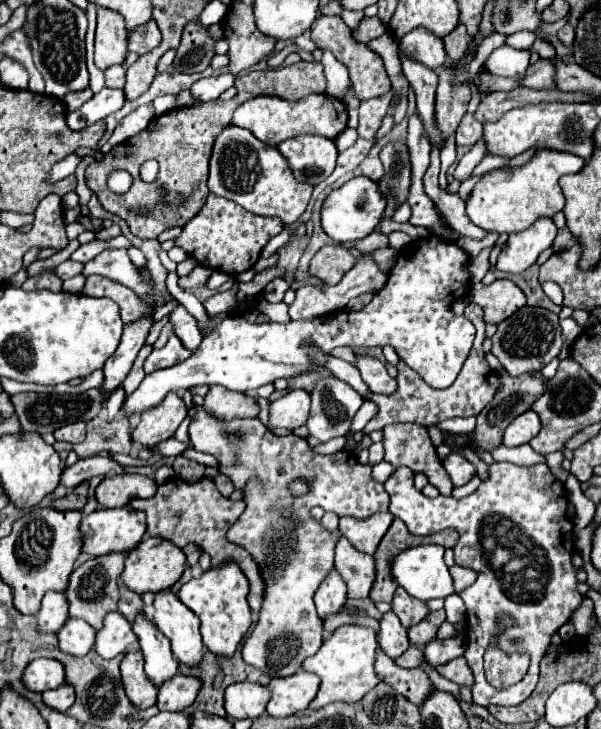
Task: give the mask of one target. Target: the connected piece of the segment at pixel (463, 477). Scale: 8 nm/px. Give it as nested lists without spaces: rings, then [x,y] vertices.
[[[453,452],[453,454],[443,462],[443,466],[445,466],[447,474],[451,476],[453,486],[463,486],[465,482],[469,482],[469,480],[477,474],[477,468],[475,468],[469,460],[465,460],[461,454],[457,454],[457,452]]]

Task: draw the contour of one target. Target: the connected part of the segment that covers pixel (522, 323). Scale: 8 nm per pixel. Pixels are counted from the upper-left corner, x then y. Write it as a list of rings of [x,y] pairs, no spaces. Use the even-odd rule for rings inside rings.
[[[523,306],[511,318],[503,320],[497,326],[491,352],[499,358],[499,362],[511,376],[521,376],[527,372],[539,372],[545,364],[549,364],[559,354],[561,346],[563,346],[563,338],[561,338],[559,316],[543,308]],[[533,324],[535,324],[535,330],[533,330]]]

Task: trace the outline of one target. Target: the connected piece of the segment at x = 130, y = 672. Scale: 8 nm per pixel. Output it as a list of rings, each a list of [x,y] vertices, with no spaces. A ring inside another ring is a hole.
[[[127,652],[121,662],[121,676],[123,686],[129,700],[139,708],[145,710],[157,702],[157,686],[147,678],[143,670],[143,654],[141,652]]]

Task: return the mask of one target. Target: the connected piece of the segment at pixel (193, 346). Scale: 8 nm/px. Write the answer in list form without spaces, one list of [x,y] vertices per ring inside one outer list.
[[[177,304],[177,306],[167,314],[167,318],[169,318],[169,322],[173,324],[175,336],[183,342],[183,346],[185,346],[187,350],[191,350],[191,352],[197,352],[197,348],[199,348],[199,344],[201,344],[201,340],[203,340],[199,328],[197,328],[197,320],[195,320],[181,304]]]

